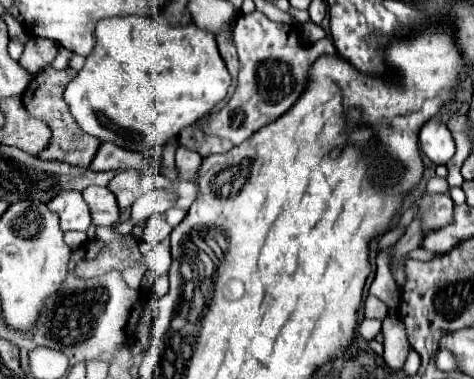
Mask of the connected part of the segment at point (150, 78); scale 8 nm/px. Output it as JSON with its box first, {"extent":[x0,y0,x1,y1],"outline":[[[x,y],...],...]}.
{"extent":[64,16,230,152],"outline":[[[122,16],[104,18],[96,24],[96,46],[78,76],[66,86],[64,100],[78,126],[90,136],[118,144],[126,150],[144,152],[148,148],[164,146],[168,140],[176,138],[182,128],[198,122],[226,98],[228,88],[230,74],[218,54],[216,38],[210,32],[200,30],[196,24],[170,26],[154,18]]]}

